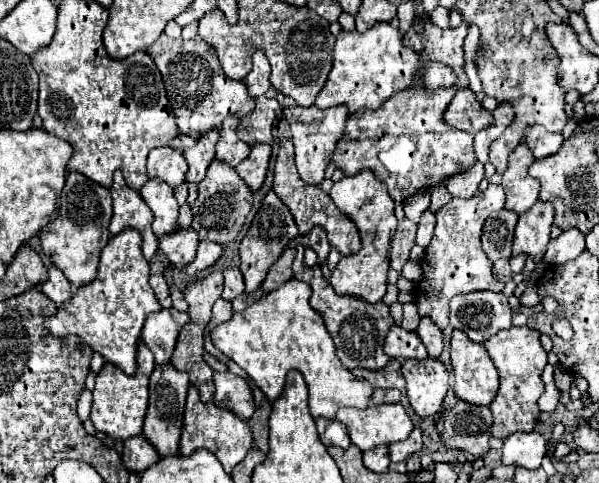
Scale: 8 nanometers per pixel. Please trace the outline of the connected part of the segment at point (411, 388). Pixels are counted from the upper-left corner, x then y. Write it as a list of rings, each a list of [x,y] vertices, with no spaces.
[[[404,360],[402,376],[406,380],[406,394],[414,412],[422,418],[436,414],[448,390],[448,370],[442,360]]]

